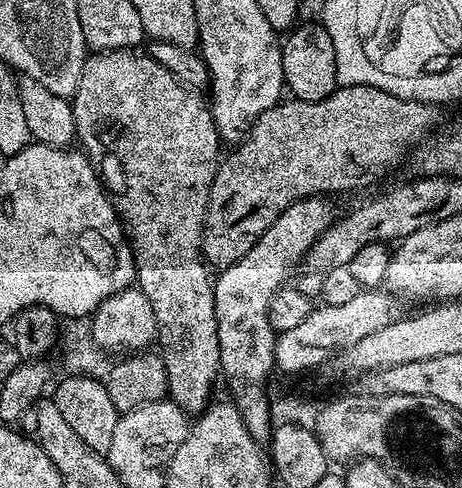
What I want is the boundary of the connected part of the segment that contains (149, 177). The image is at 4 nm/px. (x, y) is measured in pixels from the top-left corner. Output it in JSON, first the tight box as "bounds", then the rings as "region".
{"bounds":[72,48,221,415],"region":[[[133,48],[91,52],[84,63],[84,71],[80,71],[80,87],[76,87],[72,98],[74,131],[77,140],[82,140],[81,148],[94,159],[104,156],[107,149],[122,164],[126,190],[116,197],[116,208],[130,242],[130,252],[134,255],[136,285],[148,303],[152,303],[156,315],[156,345],[168,371],[169,400],[175,401],[188,415],[206,412],[221,367],[213,303],[215,282],[202,256],[208,191],[218,170],[220,138],[209,104],[198,97],[201,96],[195,90],[183,85],[156,63],[149,52]]]}

